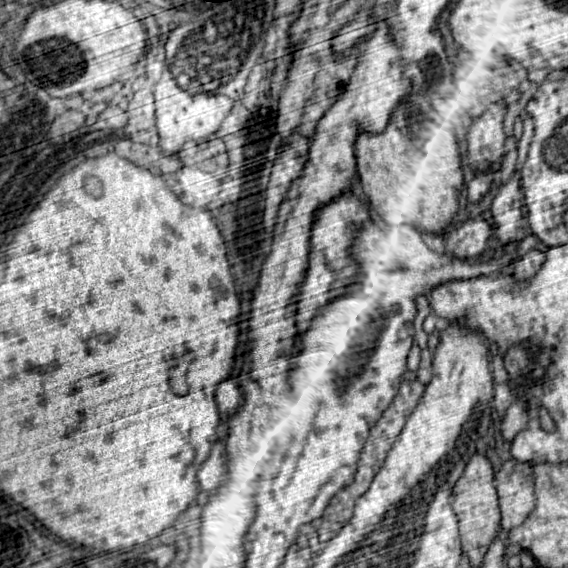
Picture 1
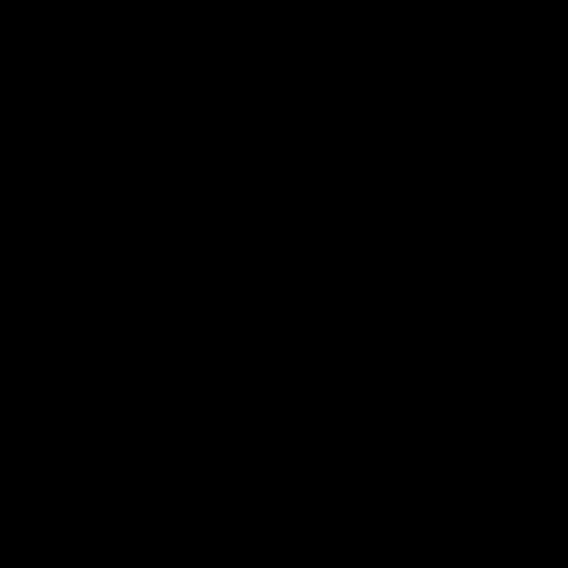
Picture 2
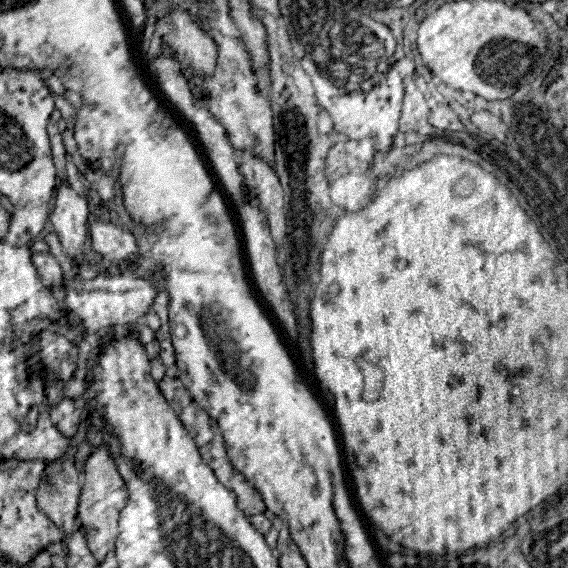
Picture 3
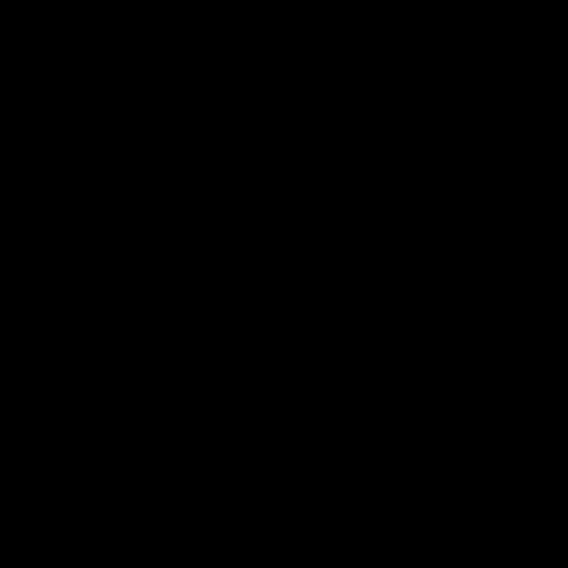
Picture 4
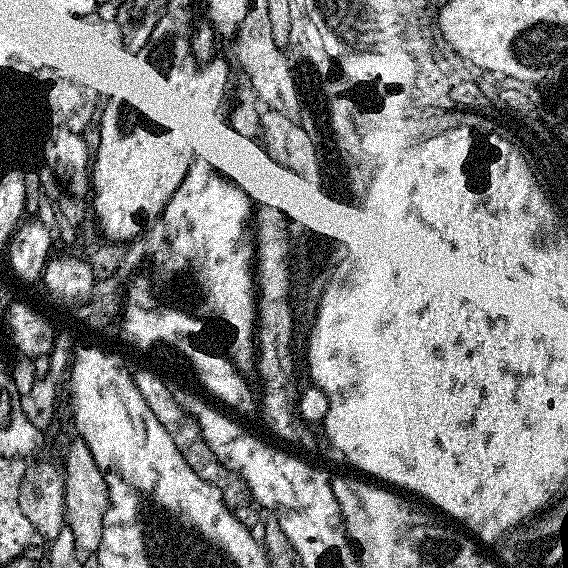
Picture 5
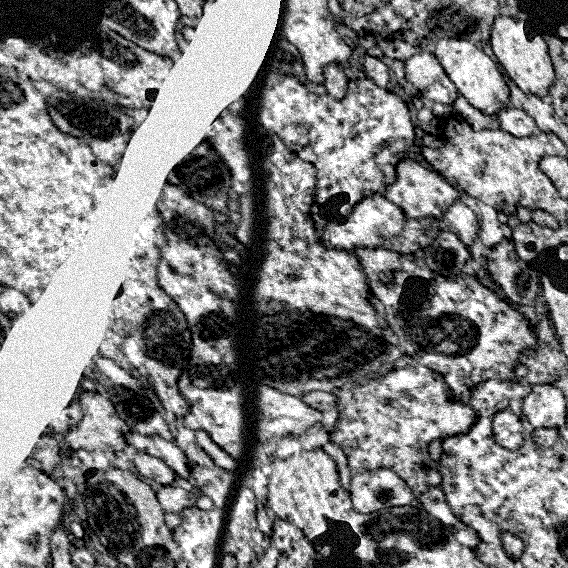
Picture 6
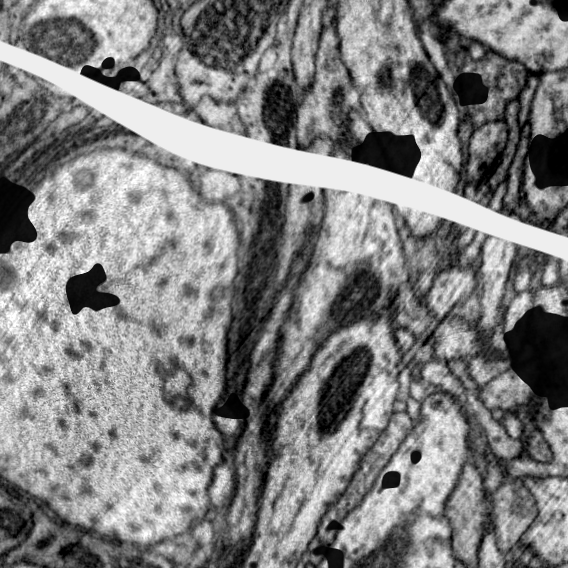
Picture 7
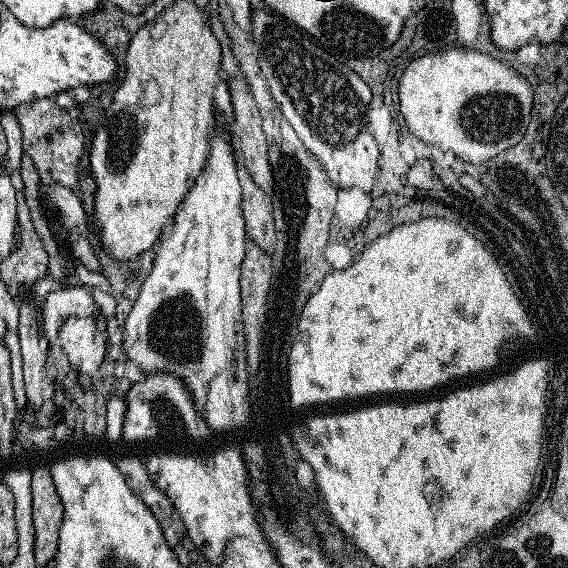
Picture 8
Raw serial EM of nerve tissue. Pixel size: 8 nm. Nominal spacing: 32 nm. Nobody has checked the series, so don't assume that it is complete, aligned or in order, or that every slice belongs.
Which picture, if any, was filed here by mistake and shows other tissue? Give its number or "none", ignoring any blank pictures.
6

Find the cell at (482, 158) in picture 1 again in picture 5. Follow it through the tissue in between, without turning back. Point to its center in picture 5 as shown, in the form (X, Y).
(66, 154)

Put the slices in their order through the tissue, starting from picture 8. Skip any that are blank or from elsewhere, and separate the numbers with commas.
8, 7, 5, 3, 1

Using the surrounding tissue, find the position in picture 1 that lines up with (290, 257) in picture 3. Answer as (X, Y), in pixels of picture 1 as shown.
(258, 251)

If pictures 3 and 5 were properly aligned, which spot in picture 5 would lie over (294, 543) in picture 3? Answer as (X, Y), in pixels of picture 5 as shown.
(284, 532)

